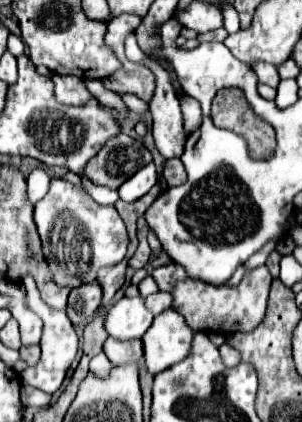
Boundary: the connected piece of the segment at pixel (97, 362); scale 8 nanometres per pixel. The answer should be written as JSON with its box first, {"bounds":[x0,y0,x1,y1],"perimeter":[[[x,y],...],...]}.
{"bounds":[89,352,112,379],"perimeter":[[[104,352],[94,356],[89,364],[89,370],[99,376],[99,378],[103,379],[108,377],[111,368],[112,364]]]}

